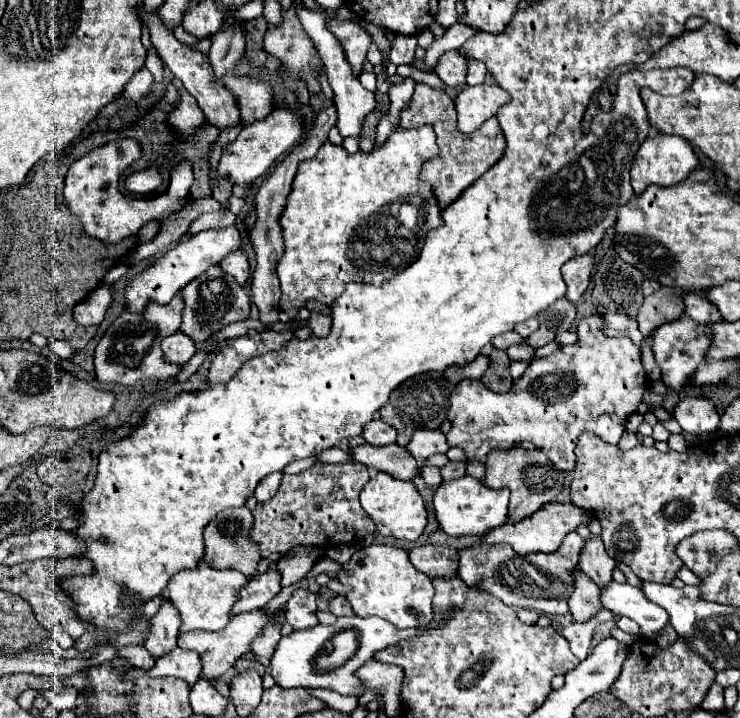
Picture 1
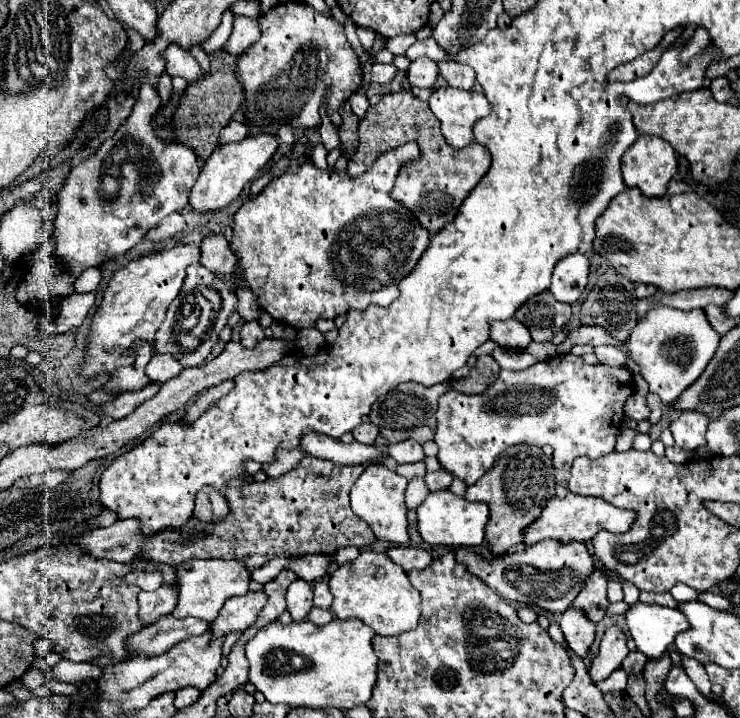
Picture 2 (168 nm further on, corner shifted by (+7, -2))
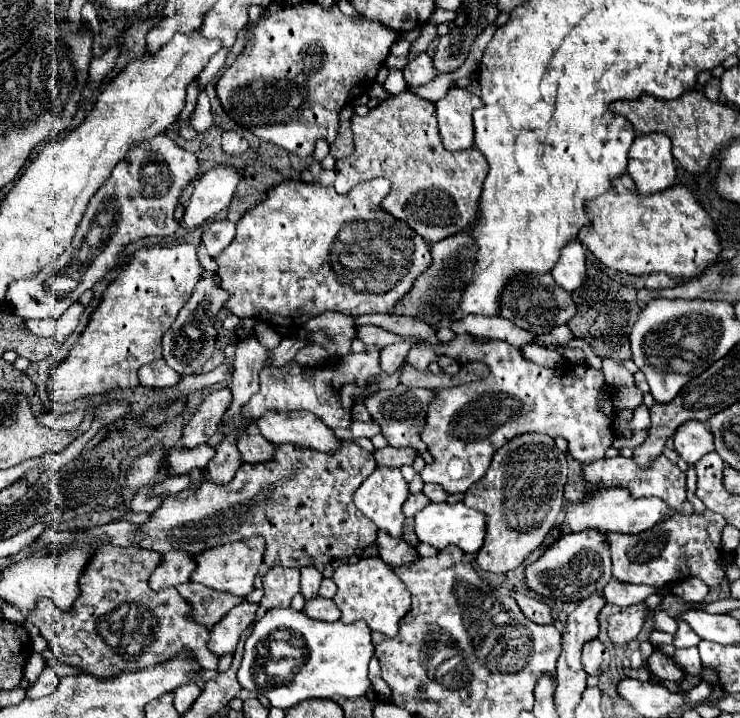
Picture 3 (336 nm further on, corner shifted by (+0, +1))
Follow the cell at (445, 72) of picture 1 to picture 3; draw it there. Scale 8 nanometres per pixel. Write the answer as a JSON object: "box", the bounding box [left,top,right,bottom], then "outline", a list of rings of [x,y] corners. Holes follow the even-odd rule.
{"box":[403,53,437,87],"outline":[[[421,53],[419,57],[407,63],[407,67],[403,69],[403,75],[405,75],[407,85],[419,87],[419,85],[429,83],[433,77],[437,77],[437,69],[433,67],[433,59],[427,53]]]}

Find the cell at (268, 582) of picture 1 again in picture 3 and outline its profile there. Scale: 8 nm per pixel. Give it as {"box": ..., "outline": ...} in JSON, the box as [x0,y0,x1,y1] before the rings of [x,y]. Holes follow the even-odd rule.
{"box":[209,601,259,655],"outline":[[[243,601],[239,605],[235,605],[213,629],[211,629],[211,637],[209,637],[209,649],[217,655],[225,655],[225,653],[233,653],[237,647],[237,641],[241,637],[241,633],[253,625],[255,621],[255,613],[257,613],[259,605],[257,603],[249,603]]]}

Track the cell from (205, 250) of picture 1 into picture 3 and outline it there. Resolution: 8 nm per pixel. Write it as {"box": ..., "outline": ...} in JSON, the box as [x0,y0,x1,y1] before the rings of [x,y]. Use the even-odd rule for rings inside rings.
{"box":[47,243,199,403],"outline":[[[191,243],[133,253],[125,269],[105,289],[101,305],[93,311],[87,329],[81,333],[69,357],[51,371],[47,381],[49,397],[55,403],[71,403],[81,397],[105,395],[115,387],[139,385],[139,367],[161,357],[161,337],[173,325],[199,277],[197,247]]]}

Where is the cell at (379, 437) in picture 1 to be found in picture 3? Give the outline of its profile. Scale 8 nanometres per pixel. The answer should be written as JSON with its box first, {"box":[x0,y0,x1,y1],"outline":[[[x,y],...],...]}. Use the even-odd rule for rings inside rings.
{"box":[351,421,379,437],"outline":[[[369,421],[369,423],[353,423],[351,425],[351,433],[353,437],[373,437],[379,433],[379,425],[375,421]]]}

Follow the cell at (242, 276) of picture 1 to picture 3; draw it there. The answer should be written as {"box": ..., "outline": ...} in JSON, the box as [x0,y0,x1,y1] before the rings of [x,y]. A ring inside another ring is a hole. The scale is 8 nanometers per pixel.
{"box":[203,219,235,259],"outline":[[[229,219],[223,221],[213,221],[205,227],[205,235],[203,245],[207,247],[207,253],[215,259],[235,237],[235,223],[231,223]]]}

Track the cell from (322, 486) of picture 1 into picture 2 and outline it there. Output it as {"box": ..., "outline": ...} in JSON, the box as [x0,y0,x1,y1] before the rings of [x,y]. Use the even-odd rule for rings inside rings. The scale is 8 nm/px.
{"box":[70,456,376,570],"outline":[[[314,456],[302,458],[296,468],[286,472],[280,478],[268,478],[264,482],[252,482],[244,486],[234,486],[226,488],[224,496],[228,500],[230,512],[226,518],[216,520],[216,522],[202,522],[196,518],[190,518],[182,528],[168,528],[166,532],[158,532],[158,536],[150,536],[150,540],[142,540],[138,536],[138,520],[126,518],[118,520],[110,528],[96,528],[90,532],[82,532],[76,540],[70,540],[82,548],[88,550],[90,556],[96,558],[108,558],[114,562],[130,562],[134,556],[150,556],[150,560],[166,562],[166,564],[182,564],[192,558],[222,558],[222,560],[244,560],[248,570],[256,570],[262,564],[266,564],[272,558],[278,556],[306,556],[306,554],[328,554],[332,556],[338,548],[344,546],[368,546],[376,540],[374,532],[370,532],[370,526],[364,520],[358,520],[354,512],[350,510],[350,488],[362,474],[364,466],[354,464],[354,466],[342,466],[334,464],[328,460],[318,460]]]}

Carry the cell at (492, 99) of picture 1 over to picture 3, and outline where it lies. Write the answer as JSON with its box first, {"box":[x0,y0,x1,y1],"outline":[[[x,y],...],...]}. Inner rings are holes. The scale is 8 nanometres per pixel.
{"box":[435,87,483,151],"outline":[[[455,87],[449,89],[443,99],[435,103],[439,131],[445,149],[465,151],[473,147],[473,109],[481,107],[483,101],[479,95],[473,95],[467,89]]]}

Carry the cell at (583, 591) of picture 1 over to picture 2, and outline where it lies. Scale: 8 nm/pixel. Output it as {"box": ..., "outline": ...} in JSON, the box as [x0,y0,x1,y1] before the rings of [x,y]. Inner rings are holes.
{"box":[560,608,594,658],"outline":[[[568,608],[560,616],[560,628],[562,628],[564,638],[570,644],[570,648],[580,658],[586,658],[588,650],[594,642],[594,624],[590,624],[590,620],[580,610]]]}

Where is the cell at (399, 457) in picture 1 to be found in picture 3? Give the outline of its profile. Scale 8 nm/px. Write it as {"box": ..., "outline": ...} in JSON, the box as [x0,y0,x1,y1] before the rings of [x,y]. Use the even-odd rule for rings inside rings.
{"box":[257,413,341,453],"outline":[[[265,413],[257,427],[275,445],[293,443],[321,453],[337,453],[341,449],[341,439],[313,413]]]}

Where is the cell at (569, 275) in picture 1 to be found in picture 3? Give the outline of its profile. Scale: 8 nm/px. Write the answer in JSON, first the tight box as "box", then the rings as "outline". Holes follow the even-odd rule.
{"box":[553,241,587,293],"outline":[[[571,241],[557,261],[557,269],[553,269],[553,279],[561,289],[573,293],[583,287],[587,277],[587,261],[585,261],[585,247],[581,241]]]}

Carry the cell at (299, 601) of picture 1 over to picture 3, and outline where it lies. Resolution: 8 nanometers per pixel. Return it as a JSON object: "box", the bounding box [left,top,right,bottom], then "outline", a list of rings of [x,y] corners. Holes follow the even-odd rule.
{"box":[301,565,323,599],"outline":[[[309,565],[309,567],[301,569],[301,593],[303,593],[305,599],[317,597],[321,579],[323,579],[323,575],[321,575],[321,571],[317,567]]]}

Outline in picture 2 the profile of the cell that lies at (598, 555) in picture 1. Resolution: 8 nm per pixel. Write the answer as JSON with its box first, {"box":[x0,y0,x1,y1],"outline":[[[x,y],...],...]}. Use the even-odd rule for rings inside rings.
{"box":[570,570,610,624],"outline":[[[594,570],[594,574],[588,578],[584,590],[576,596],[574,604],[570,604],[570,606],[586,612],[586,618],[592,624],[598,624],[604,618],[608,604],[610,602],[606,598],[606,580],[598,570]]]}

